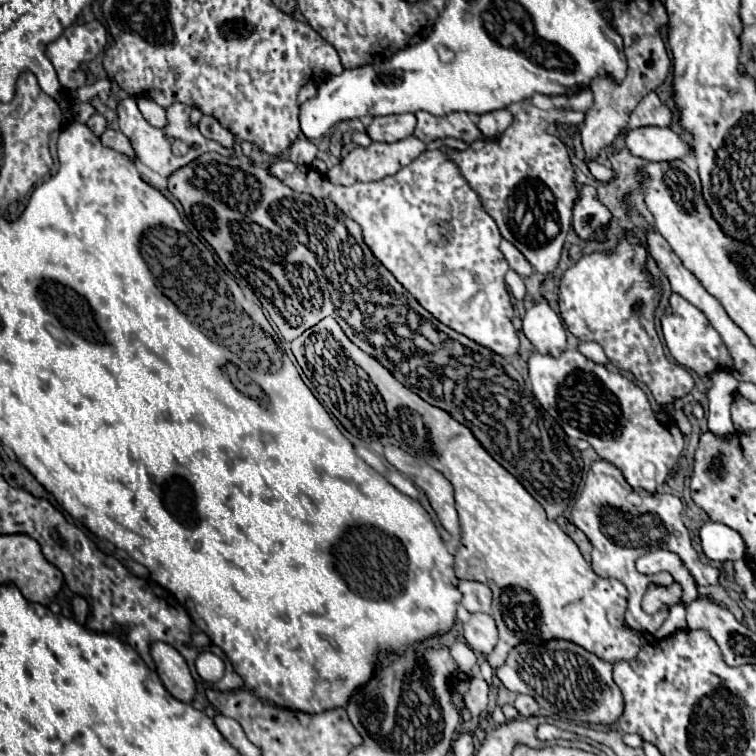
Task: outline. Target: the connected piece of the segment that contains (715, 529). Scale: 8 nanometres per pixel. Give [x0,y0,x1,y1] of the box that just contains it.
[701,520,745,562]

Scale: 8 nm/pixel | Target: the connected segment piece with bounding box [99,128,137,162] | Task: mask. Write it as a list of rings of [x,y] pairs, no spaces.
[[[107,128],[107,130],[99,136],[99,140],[101,140],[101,144],[103,144],[103,146],[113,148],[113,150],[117,150],[117,152],[121,152],[121,154],[129,156],[129,158],[131,158],[131,162],[137,162],[137,156],[135,156],[135,152],[133,152],[133,148],[131,148],[129,140],[127,140],[119,130],[109,130],[109,128]]]

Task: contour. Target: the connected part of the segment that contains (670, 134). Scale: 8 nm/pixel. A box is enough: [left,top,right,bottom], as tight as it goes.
[625,126,691,160]

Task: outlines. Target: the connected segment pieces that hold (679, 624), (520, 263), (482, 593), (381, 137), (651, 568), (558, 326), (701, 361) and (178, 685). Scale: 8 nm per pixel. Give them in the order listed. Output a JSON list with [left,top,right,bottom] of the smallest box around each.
[[655,604,687,638],[501,240,533,278],[459,580,491,612],[369,114,415,142],[637,550,699,602],[523,298,567,356],[661,294,733,374],[151,642,195,702]]

